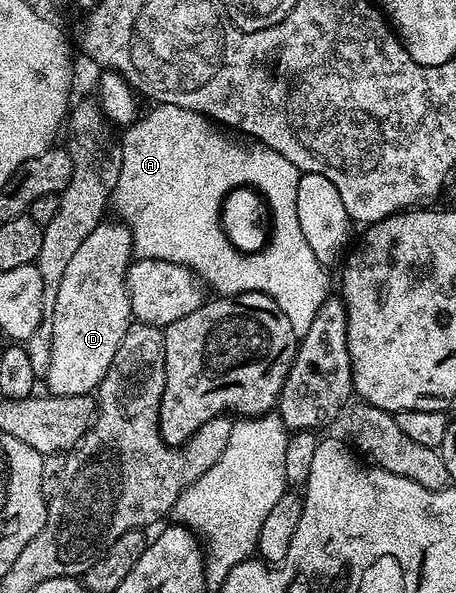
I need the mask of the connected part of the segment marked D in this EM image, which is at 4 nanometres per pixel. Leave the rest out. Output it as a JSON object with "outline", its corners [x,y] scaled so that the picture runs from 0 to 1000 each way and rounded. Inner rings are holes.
{"outline":[[[230,369],[197,388],[189,408],[180,408],[154,433],[136,476],[127,476],[127,503],[118,503],[118,583],[110,583],[110,617],[101,636],[103,659],[118,668],[208,663],[224,637],[232,637],[232,624],[241,624],[241,610],[250,610],[250,597],[259,597],[259,583],[268,583],[268,570],[276,570],[276,556],[294,545],[289,503],[281,497],[276,476],[281,449],[294,437],[289,396],[270,374],[243,369]]]}

